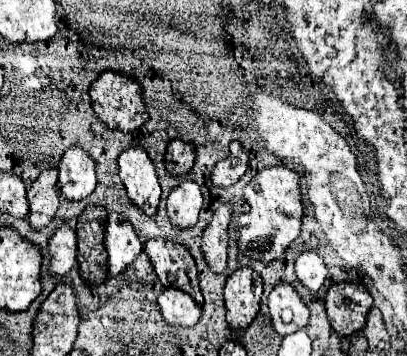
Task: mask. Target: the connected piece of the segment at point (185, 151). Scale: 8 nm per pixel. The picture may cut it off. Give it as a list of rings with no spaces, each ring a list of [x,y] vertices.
[[[173,139],[167,145],[165,153],[165,167],[171,175],[185,175],[191,171],[195,163],[195,149],[191,143],[185,143],[181,139]]]

